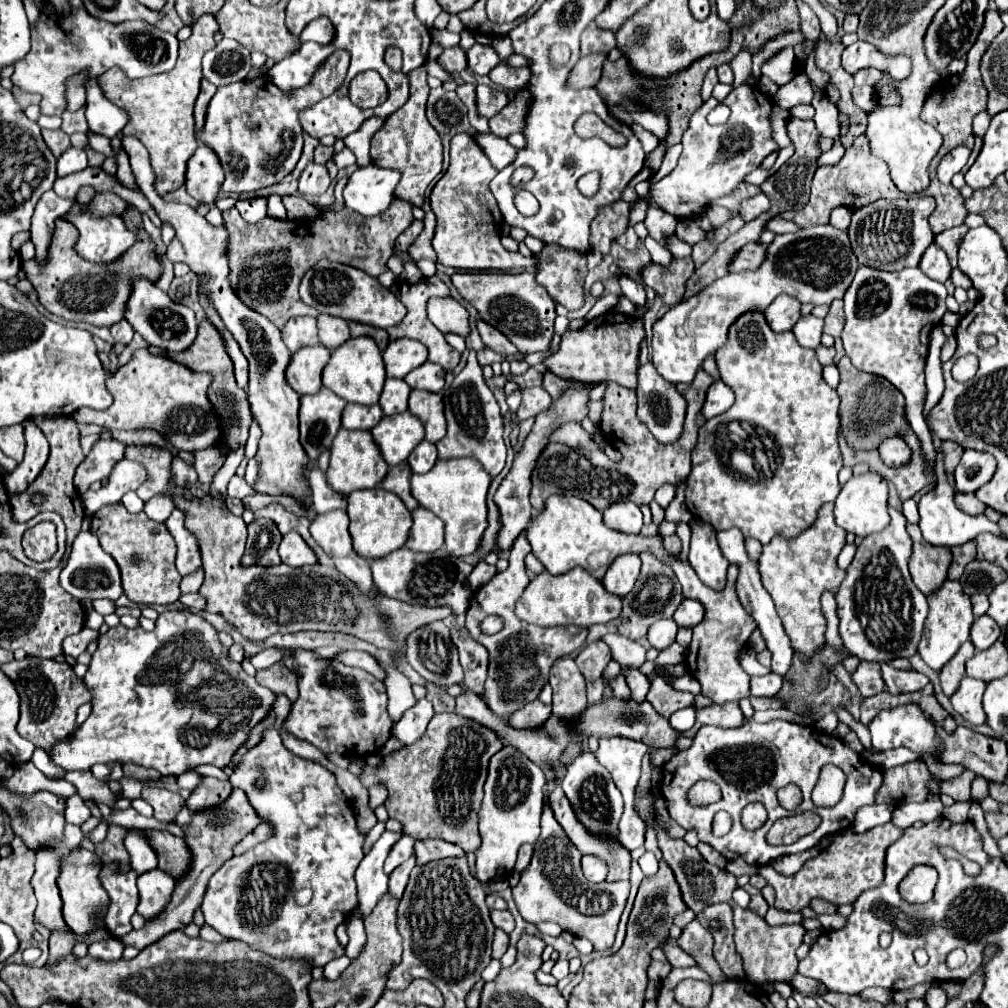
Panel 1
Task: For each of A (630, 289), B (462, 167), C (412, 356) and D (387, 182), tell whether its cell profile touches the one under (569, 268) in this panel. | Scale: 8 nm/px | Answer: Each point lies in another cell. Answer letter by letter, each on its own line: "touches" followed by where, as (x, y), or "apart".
A: apart
B: touches (537, 264)
C: apart
D: apart

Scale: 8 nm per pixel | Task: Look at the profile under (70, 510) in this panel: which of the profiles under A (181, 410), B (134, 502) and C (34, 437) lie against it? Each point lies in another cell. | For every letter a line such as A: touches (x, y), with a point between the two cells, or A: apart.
A: touches (75, 420)
B: apart
C: touches (45, 462)

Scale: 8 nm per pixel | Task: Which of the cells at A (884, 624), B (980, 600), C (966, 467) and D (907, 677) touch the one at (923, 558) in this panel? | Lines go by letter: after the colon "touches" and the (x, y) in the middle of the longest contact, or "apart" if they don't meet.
A: touches (908, 559)
B: apart
C: apart
D: apart

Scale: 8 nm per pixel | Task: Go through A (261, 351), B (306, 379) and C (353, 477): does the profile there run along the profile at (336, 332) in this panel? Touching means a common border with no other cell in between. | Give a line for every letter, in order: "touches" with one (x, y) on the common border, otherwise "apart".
A: apart
B: touches (325, 346)
C: apart

